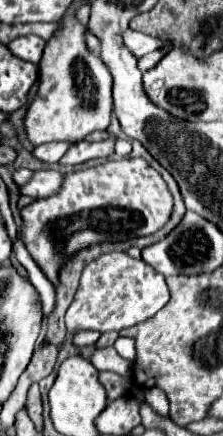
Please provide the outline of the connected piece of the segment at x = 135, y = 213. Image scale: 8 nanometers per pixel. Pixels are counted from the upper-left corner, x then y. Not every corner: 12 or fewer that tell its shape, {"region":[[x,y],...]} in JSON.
{"region":[[143,158],[65,175],[21,216],[43,274],[161,230],[173,194]]}

